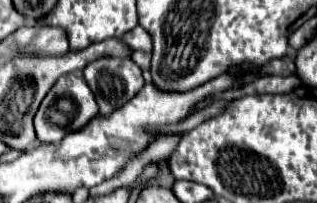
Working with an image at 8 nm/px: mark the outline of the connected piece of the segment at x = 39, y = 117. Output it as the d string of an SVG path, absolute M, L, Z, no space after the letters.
M64 74L56 80L56 84L50 88L46 98L42 100L36 116L34 116L34 130L38 142L60 142L68 132L76 132L88 124L90 118L98 116L98 106L94 100L92 90L88 90L88 84L80 74Z

